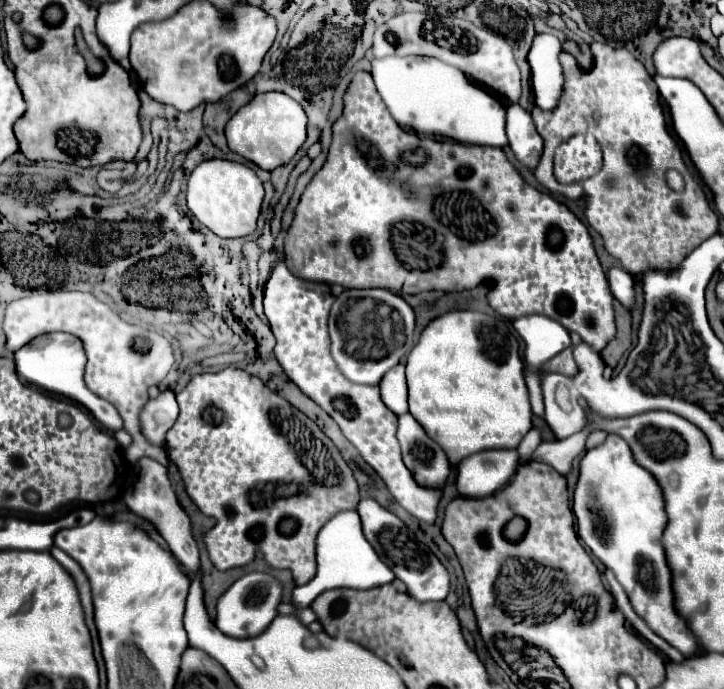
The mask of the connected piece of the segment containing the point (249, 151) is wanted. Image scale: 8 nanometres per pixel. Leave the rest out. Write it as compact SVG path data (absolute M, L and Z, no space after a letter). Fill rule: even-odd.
M266 92L258 94L242 106L226 124L228 148L246 160L254 162L262 170L272 172L278 166L288 164L306 140L306 114L302 106L286 94Z

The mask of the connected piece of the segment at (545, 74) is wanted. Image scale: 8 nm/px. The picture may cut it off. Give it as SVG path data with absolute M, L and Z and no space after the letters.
M538 34L532 42L528 64L532 68L534 104L540 110L554 110L564 90L564 72L558 60L560 40L552 34Z

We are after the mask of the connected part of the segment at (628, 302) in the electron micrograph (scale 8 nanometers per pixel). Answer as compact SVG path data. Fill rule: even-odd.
M612 266L612 268L608 270L608 282L610 282L612 294L614 294L626 308L632 308L632 304L634 304L632 276L630 276L626 270Z

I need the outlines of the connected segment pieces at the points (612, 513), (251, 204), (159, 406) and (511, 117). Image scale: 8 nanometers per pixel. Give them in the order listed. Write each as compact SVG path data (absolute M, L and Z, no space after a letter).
M608 434L604 444L588 450L580 460L580 480L572 504L578 536L592 550L592 554L614 572L630 596L634 612L674 644L684 658L698 654L698 640L692 636L686 620L674 608L672 574L666 564L662 532L666 528L664 496L658 480L636 464L630 446L616 434Z
M206 160L188 180L188 208L192 214L220 238L240 238L254 234L260 216L264 188L254 170L230 160Z
M170 390L162 392L158 398L150 400L142 414L140 414L140 424L142 424L142 434L156 446L164 446L166 432L172 428L174 420L178 418L178 404L176 398Z
M520 104L508 106L506 134L508 134L510 148L516 154L516 158L524 166L536 168L538 158L542 156L542 138L538 136L536 128L534 128L530 112L520 108Z

